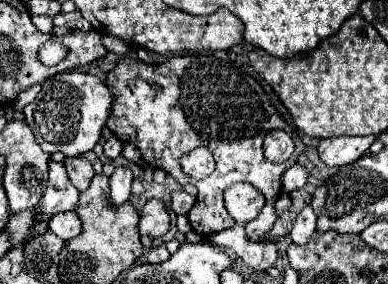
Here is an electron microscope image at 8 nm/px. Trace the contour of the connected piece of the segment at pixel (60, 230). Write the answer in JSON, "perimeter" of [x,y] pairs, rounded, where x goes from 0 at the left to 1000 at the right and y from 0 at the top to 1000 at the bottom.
{"perimeter":[[[170,743],[170,750],[149,750],[129,771],[129,806],[165,849],[191,842],[196,827],[211,820],[211,785],[201,771],[201,757],[191,743]]]}

